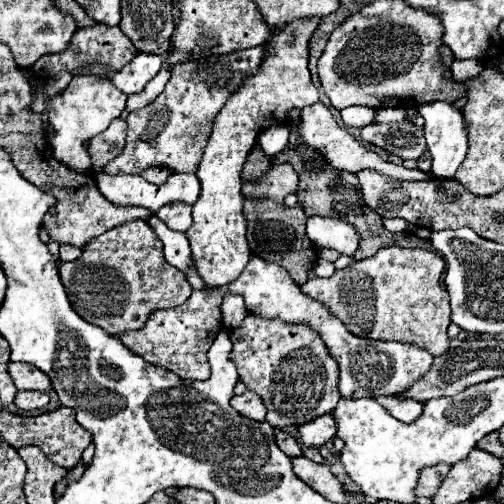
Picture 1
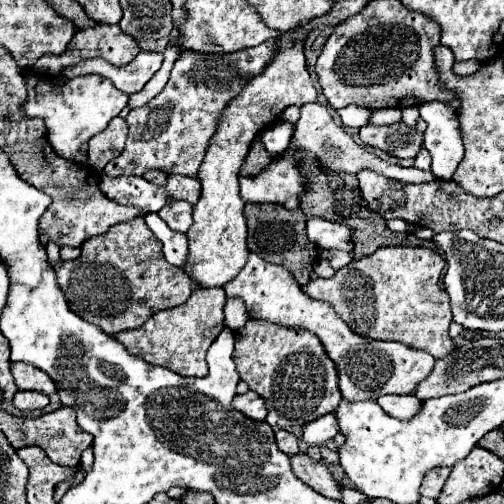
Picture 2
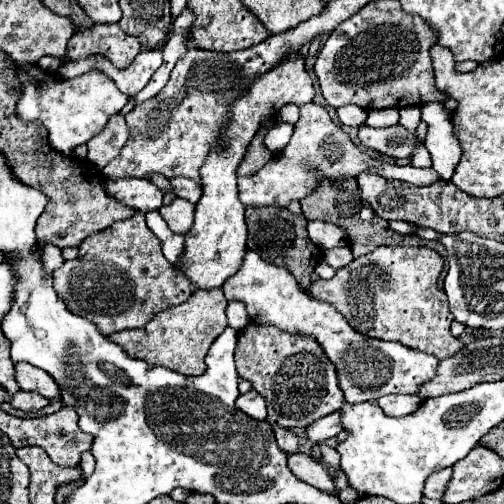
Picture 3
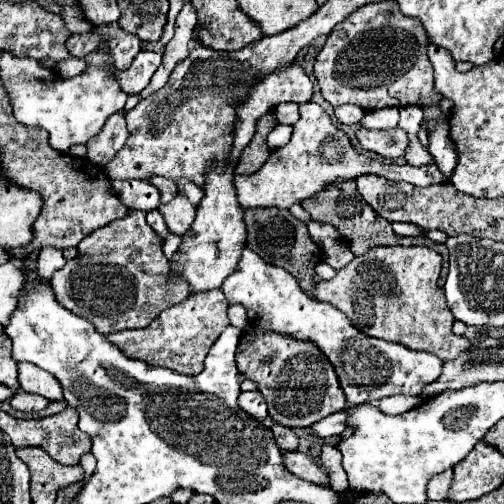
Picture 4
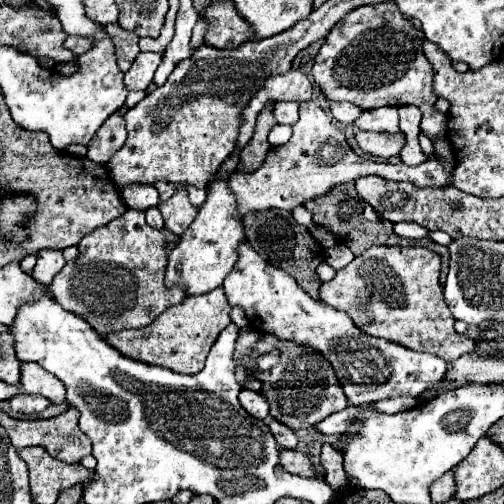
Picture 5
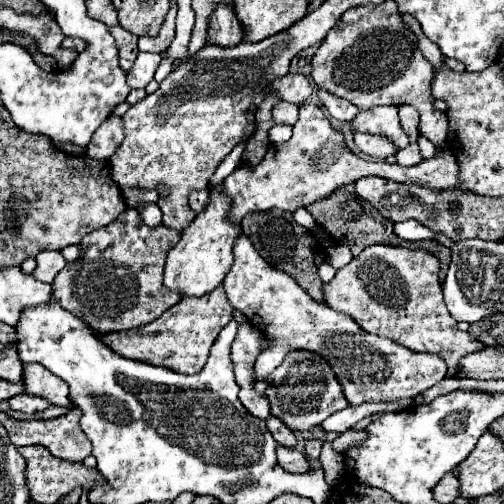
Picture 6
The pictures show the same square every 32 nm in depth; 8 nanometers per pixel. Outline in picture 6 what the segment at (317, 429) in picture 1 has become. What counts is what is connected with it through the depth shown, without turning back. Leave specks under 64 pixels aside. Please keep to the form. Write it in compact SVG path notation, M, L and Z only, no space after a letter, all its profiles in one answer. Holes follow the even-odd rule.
M396 400L396 402L388 402L388 404L366 402L360 406L348 406L336 414L328 416L328 420L324 420L324 424L320 424L320 428L324 432L342 434L342 432L350 430L358 420L362 420L374 412L398 412L398 410L406 410L410 406L414 406L414 400Z

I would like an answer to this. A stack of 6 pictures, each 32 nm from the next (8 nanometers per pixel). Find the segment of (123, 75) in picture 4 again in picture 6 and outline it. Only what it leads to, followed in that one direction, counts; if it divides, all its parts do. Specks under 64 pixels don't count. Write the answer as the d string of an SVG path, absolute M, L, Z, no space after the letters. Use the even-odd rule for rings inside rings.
M138 54L138 58L134 60L132 70L126 74L126 82L130 88L146 88L148 82L154 78L154 72L160 64L160 54Z

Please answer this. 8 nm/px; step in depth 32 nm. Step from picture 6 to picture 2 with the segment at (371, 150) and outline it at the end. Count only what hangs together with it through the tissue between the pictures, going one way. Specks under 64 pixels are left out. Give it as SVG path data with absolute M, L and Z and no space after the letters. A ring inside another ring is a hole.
M396 122L392 126L362 126L360 140L396 158L416 158L424 146L422 134L416 128L406 126L404 122Z

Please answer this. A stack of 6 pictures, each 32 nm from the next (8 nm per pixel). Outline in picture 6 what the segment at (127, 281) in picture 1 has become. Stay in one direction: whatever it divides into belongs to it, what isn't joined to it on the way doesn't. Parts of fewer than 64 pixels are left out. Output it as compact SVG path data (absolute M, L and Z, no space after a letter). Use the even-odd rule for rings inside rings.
M127 208L112 224L90 232L80 242L80 258L58 272L52 294L64 310L82 318L98 334L140 328L182 300L180 292L170 292L162 284L166 254L178 240L176 230L146 226L136 209Z

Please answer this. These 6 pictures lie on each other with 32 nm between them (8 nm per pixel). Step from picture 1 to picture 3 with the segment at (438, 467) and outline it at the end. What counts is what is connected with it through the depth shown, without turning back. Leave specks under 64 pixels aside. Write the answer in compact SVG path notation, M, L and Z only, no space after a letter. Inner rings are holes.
M442 468L440 472L432 472L432 476L428 476L428 480L424 482L424 496L440 500L450 480L450 474L452 474L452 468Z

